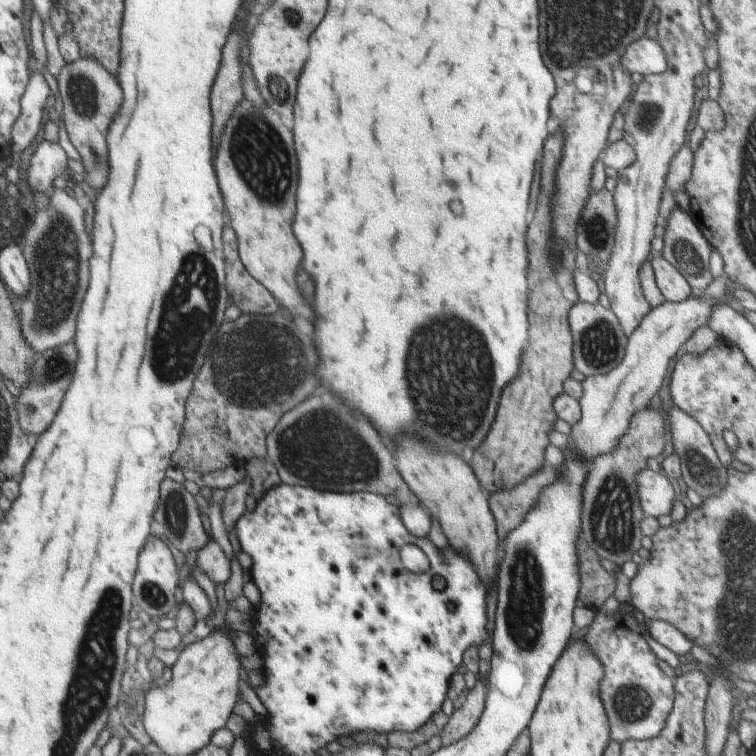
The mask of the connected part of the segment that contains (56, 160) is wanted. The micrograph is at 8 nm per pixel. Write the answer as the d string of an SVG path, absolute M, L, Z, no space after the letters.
M44 139L30 159L27 179L28 186L35 192L51 192L57 176L65 175L69 158L58 142Z

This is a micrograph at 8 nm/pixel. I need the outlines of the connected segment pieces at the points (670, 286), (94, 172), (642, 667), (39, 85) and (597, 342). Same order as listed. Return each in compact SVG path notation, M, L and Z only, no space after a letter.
M657 254L650 262L655 272L656 286L664 296L664 301L681 302L690 296L692 289L687 280L661 254Z
M81 58L66 64L57 78L59 96L64 102L64 125L70 141L82 158L82 177L97 192L107 184L107 130L113 122L113 114L121 102L121 88L115 76L95 58Z
M633 608L627 614L597 614L583 640L605 670L601 698L605 698L604 710L611 710L609 720L613 722L613 741L621 744L656 737L667 724L676 690L673 690L671 680L657 668L653 652L639 634Z
M33 73L24 97L21 98L22 114L13 128L13 150L20 154L27 150L33 140L39 136L39 130L43 126L43 110L52 99L49 82L45 74Z
M578 302L568 314L568 326L573 338L573 366L583 377L607 374L624 361L627 353L627 339L613 312L605 310L601 304Z

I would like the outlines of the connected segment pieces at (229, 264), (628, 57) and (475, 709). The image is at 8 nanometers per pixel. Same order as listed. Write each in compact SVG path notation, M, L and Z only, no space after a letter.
M223 226L223 254L225 254L225 284L227 284L227 294L229 294L231 302L239 306L240 312L250 314L274 314L278 312L278 303L273 296L261 284L256 283L241 265L237 251L237 240L235 240L233 230L229 226Z
M639 38L625 50L620 64L629 74L657 75L667 70L667 56L655 39Z
M477 679L475 686L468 690L461 707L453 710L453 713L448 716L447 723L439 734L441 747L449 746L463 736L467 736L475 727L484 708L485 692L486 686Z

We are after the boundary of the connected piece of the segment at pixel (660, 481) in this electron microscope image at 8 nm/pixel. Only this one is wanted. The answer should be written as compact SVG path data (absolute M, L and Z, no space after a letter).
M646 467L635 476L635 484L644 517L657 518L671 512L673 488L661 471L653 472Z

